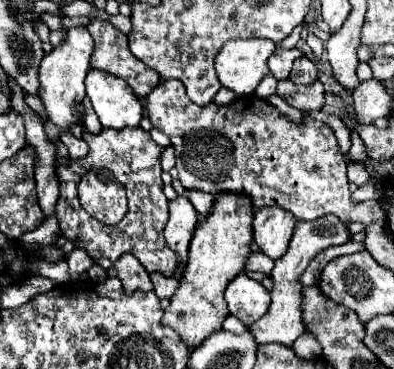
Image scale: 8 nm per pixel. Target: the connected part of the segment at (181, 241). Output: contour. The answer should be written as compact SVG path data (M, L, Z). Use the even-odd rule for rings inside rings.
M179 195L175 201L169 201L169 223L165 225L165 241L169 249L173 249L179 257L179 265L175 271L177 279L181 279L183 275L189 241L193 237L195 225L197 225L197 211L193 209L193 205L185 195Z

